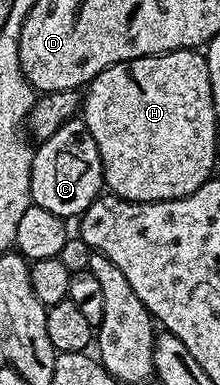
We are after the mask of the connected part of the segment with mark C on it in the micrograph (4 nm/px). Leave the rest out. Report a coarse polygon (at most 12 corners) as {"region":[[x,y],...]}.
{"region":[[71,120],[35,147],[33,207],[78,218],[103,188],[100,150]]}

